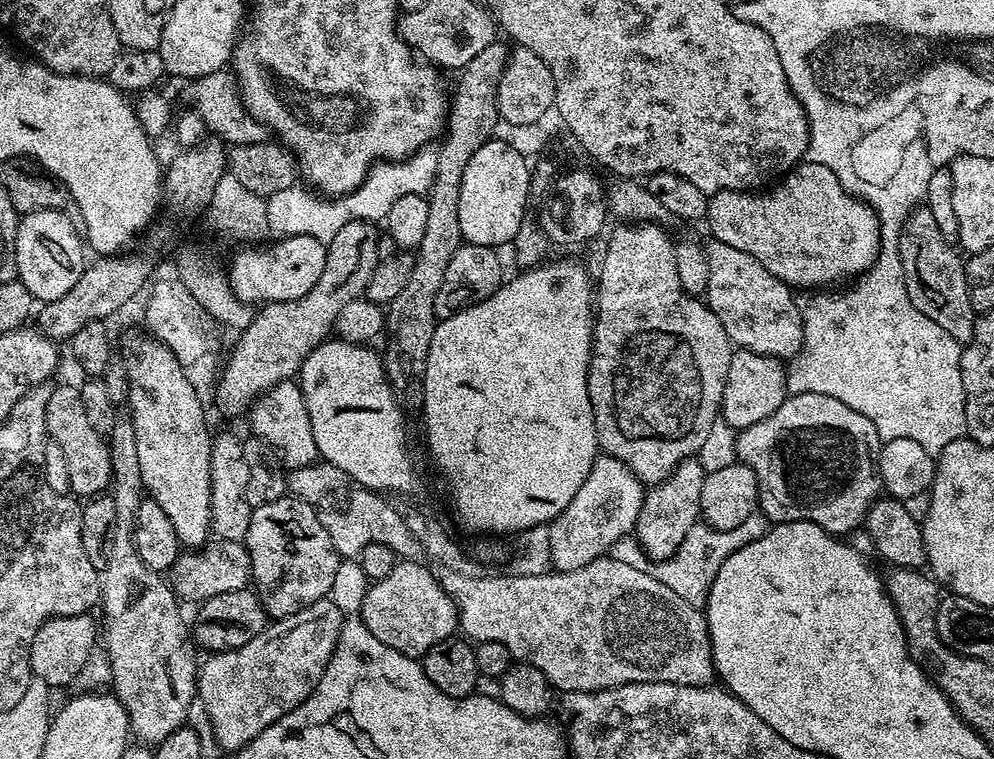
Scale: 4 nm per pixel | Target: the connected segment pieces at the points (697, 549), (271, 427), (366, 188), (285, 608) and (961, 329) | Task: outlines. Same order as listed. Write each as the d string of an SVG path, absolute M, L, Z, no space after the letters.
M763 514L746 518L746 522L742 522L742 526L734 526L734 530L718 530L709 524L697 522L675 554L668 560L653 563L650 571L654 578L658 578L658 582L662 582L662 586L670 586L678 598L686 598L686 602L697 606L703 605L722 562L726 562L734 550L765 536L769 527L770 521Z
M283 380L281 384L271 388L251 405L246 420L252 423L251 435L259 436L280 453L285 469L291 470L317 463L314 430L310 430L310 414L306 410L306 402L299 383Z
M425 146L406 160L381 162L373 166L368 177L359 184L348 196L321 198L315 191L304 186L293 186L286 190L278 190L267 197L268 230L273 237L309 236L318 238L325 246L342 230L346 222L344 212L353 220L379 221L382 216L380 200L392 204L402 194L418 194L423 196L431 190L434 182L434 172L438 170L438 151L435 147Z
M285 494L282 498L278 498L278 502L266 502L266 506L251 509L251 514L250 530L246 530L243 544L248 548L252 563L251 583L269 617L279 618L298 614L298 610L325 599L332 591L334 574L342 557L336 552L331 534L322 526L319 511L313 505L301 500L299 496Z
M927 206L912 209L900 235L900 257L910 302L914 302L914 306L918 306L930 322L938 322L938 326L942 326L942 330L953 338L967 342L976 329L978 313L972 306L964 273L965 261L962 256L960 260L959 255L961 253L954 247L953 241L947 240L942 230L938 230L938 222Z

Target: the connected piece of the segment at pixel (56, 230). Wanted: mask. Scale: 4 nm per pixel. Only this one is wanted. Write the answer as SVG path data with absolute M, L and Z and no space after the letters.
M55 208L25 212L19 217L16 226L16 274L26 290L30 290L33 301L47 302L70 294L84 273L86 244L77 221L72 221L66 213Z

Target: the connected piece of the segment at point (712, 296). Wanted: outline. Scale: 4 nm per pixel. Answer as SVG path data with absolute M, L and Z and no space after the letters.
M709 239L706 244L710 262L710 282L706 293L708 309L722 322L729 340L737 349L757 352L763 356L785 358L804 347L804 318L793 289L783 284L750 254L726 246L726 242Z

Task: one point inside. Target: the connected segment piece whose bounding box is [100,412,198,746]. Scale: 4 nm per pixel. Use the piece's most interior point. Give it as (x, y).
(154, 674)

